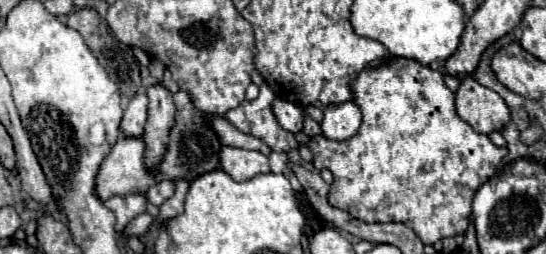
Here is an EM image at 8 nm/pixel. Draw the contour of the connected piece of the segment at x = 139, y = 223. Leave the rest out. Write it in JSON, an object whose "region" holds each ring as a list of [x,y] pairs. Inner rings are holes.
{"region":[[[142,213],[142,215],[134,217],[134,219],[132,219],[132,221],[126,225],[124,233],[126,233],[126,235],[140,237],[140,235],[144,235],[144,233],[146,233],[150,227],[152,227],[152,217],[150,217],[148,213]]]}

